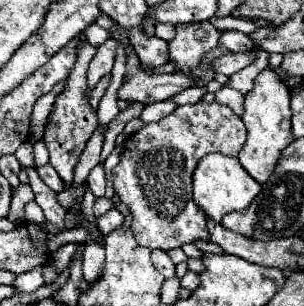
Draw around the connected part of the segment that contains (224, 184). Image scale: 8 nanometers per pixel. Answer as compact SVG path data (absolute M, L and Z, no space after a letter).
M211 153L205 155L193 171L193 199L205 211L205 215L215 221L221 221L221 217L231 211L243 211L259 193L259 189L261 185L255 179L251 179L247 171L243 171L239 159L235 157Z

